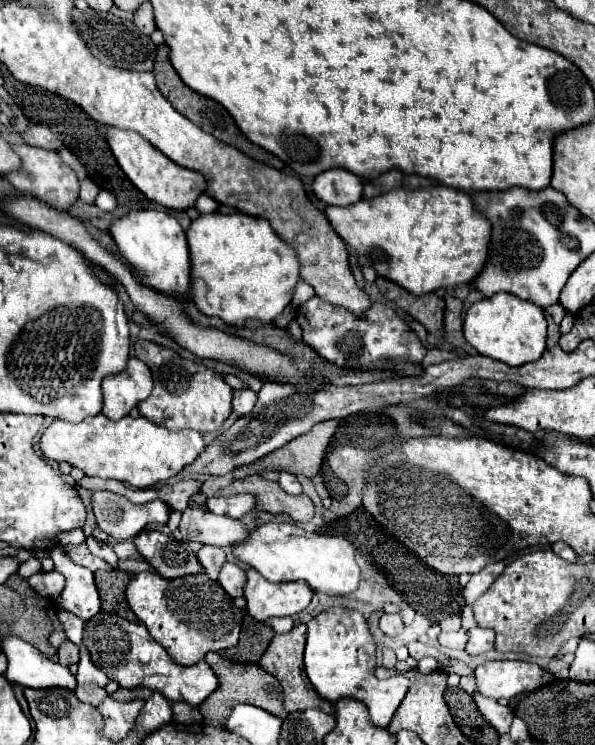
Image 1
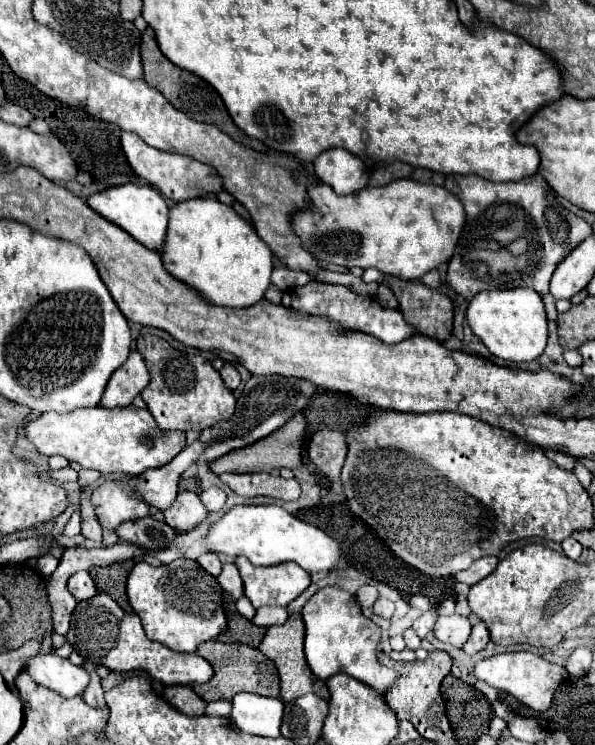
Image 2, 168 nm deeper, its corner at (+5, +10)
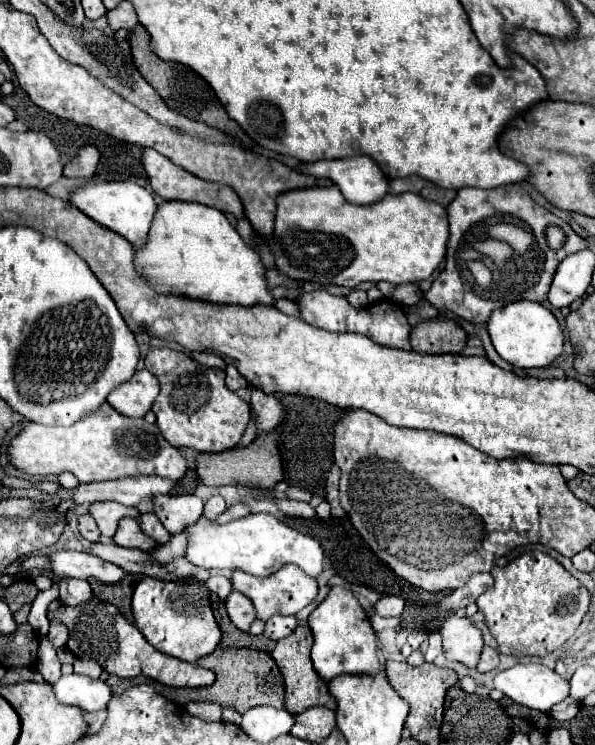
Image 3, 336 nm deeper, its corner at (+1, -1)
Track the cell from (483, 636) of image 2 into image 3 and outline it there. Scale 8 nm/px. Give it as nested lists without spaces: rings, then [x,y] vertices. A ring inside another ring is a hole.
[[[485,646],[483,652],[481,652],[481,660],[477,664],[477,670],[479,672],[489,672],[489,670],[495,670],[499,666],[499,652]]]

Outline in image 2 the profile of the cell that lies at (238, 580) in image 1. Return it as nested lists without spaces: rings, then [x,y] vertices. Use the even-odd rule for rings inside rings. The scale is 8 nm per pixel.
[[[225,563],[221,575],[217,577],[219,585],[223,587],[223,591],[227,591],[233,599],[239,599],[243,595],[243,583],[241,583],[241,575],[235,567],[235,563]]]

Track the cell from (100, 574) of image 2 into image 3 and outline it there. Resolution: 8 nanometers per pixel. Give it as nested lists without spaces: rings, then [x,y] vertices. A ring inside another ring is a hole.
[[[127,574],[121,582],[117,584],[103,584],[99,580],[93,580],[89,582],[91,584],[91,590],[93,594],[103,600],[103,602],[111,602],[119,608],[119,612],[129,620],[133,622],[133,614],[131,614],[131,596],[133,596],[133,590],[137,586],[137,582],[141,580],[143,576],[139,574]]]

